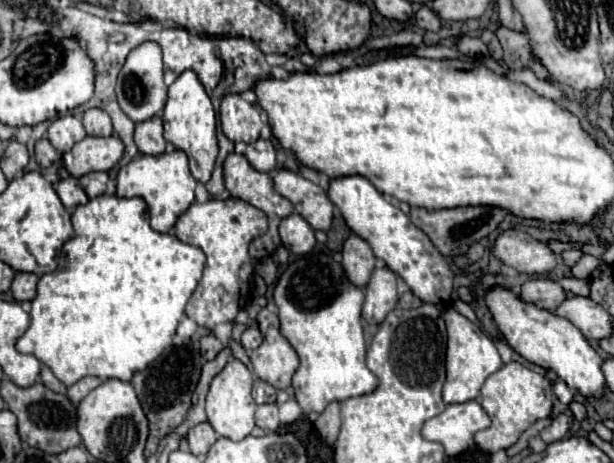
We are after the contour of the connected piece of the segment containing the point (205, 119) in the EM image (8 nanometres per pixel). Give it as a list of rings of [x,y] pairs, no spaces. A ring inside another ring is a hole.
[[[184,71],[168,87],[168,101],[166,101],[162,119],[164,119],[164,139],[188,155],[192,177],[200,183],[208,183],[218,155],[217,115],[214,113],[210,97],[206,95],[194,71]]]

